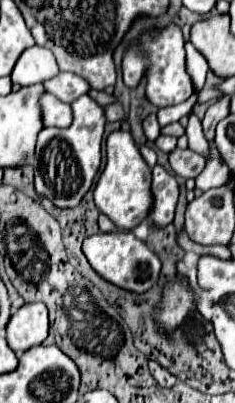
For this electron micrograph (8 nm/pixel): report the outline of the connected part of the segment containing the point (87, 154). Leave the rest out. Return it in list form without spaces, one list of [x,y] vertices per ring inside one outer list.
[[[81,96],[73,104],[73,124],[67,130],[45,128],[39,134],[39,144],[33,158],[35,192],[49,198],[57,208],[75,208],[93,188],[93,180],[101,166],[101,140],[105,132],[105,108],[91,96]]]

